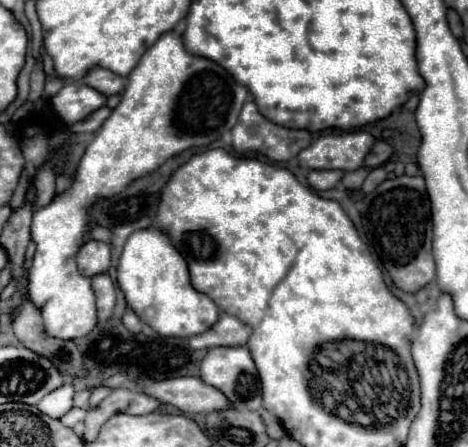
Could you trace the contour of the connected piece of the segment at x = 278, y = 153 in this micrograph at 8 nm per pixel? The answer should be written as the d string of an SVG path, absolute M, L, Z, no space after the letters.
M247 101L241 109L239 115L239 123L233 127L233 147L237 153L245 153L245 151L259 151L263 155L269 157L269 161L273 163L281 163L281 161L289 161L293 157L299 155L301 149L311 145L311 133L309 131L299 131L299 129L287 129L281 125L271 123L267 117L263 117L257 111L257 105L253 101Z

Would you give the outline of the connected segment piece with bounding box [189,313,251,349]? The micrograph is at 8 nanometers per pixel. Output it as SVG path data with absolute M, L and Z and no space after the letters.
M221 313L219 325L213 325L207 333L199 337L191 337L189 345L193 349L209 349L209 347L247 347L251 337L251 327L241 323L237 317Z

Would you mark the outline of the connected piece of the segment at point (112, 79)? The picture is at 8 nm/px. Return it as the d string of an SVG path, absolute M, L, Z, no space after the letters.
M93 67L93 69L89 69L89 73L83 77L83 83L91 85L93 89L97 89L97 91L101 91L101 93L105 93L105 95L113 95L113 93L123 91L127 79L121 77L121 75L115 77L115 73L109 71L109 69Z

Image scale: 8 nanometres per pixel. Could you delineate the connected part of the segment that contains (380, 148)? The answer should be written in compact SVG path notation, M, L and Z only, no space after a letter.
M377 141L365 163L367 163L369 169L375 169L375 167L381 167L387 161L391 161L391 157L393 157L393 147L385 141Z

